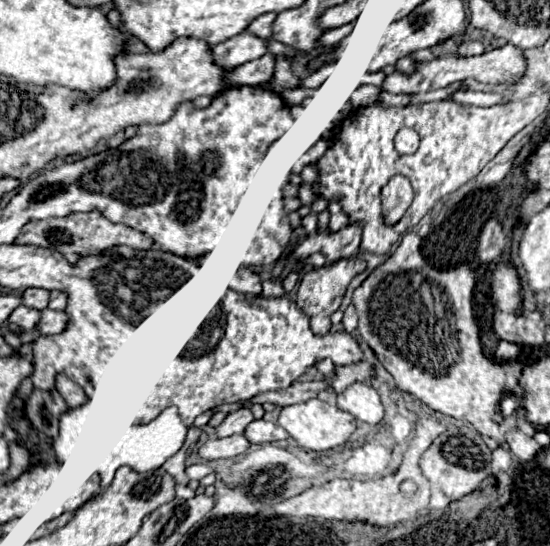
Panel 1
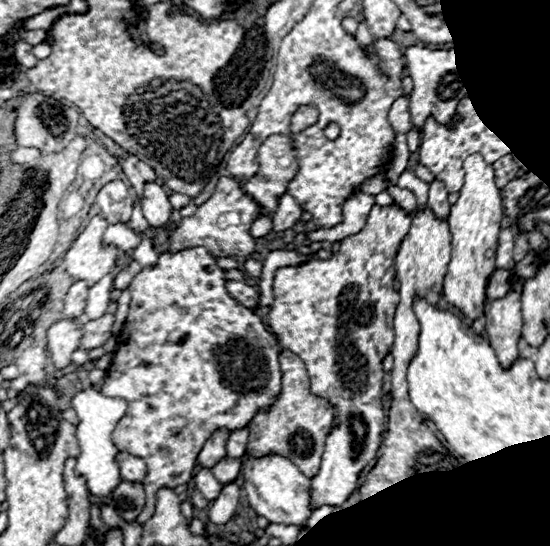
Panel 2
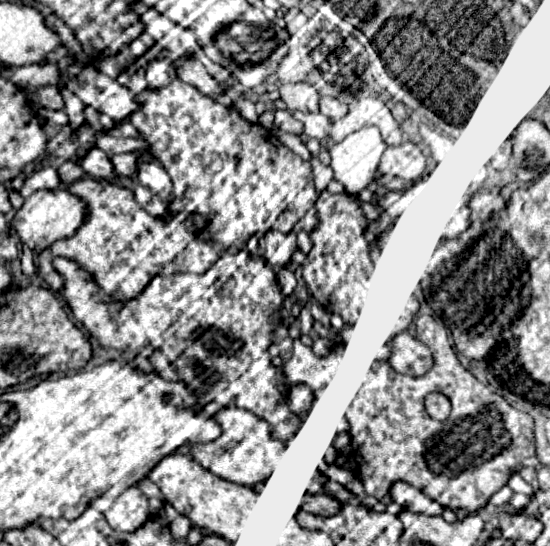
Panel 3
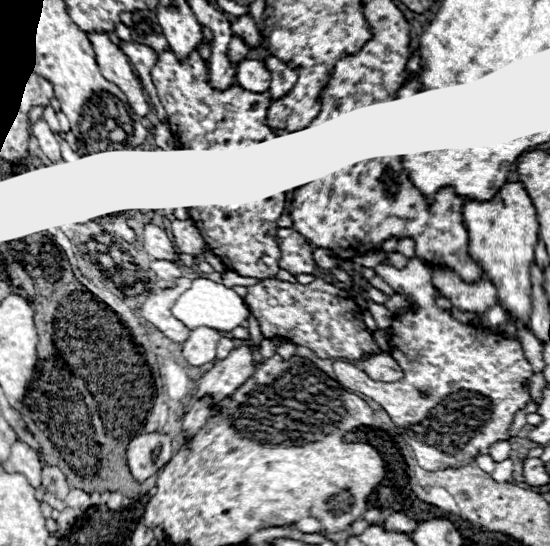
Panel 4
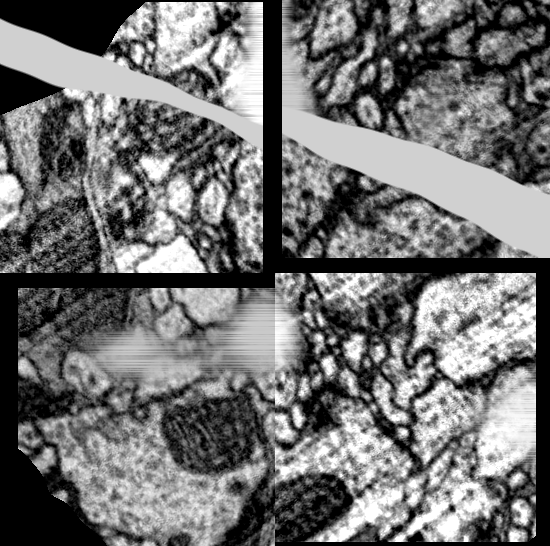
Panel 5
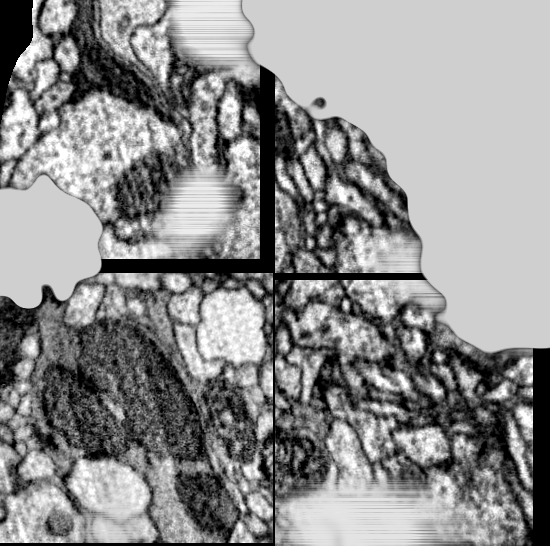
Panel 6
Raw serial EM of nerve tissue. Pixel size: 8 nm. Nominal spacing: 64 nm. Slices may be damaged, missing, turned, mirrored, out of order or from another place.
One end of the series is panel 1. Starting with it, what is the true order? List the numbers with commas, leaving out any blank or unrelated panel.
1, 2, 3, 4, 5, 6

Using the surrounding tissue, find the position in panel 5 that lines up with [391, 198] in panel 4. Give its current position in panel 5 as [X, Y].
[392, 316]

